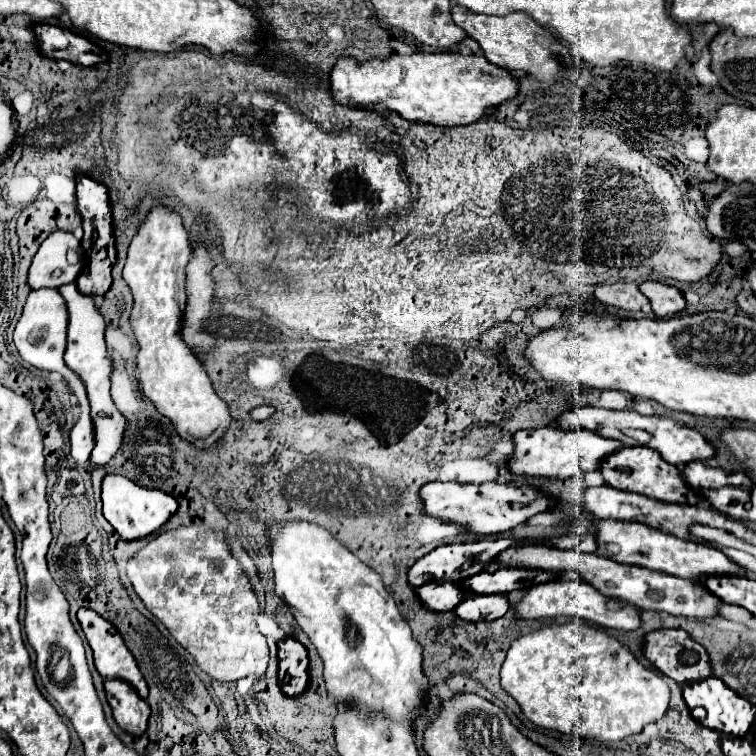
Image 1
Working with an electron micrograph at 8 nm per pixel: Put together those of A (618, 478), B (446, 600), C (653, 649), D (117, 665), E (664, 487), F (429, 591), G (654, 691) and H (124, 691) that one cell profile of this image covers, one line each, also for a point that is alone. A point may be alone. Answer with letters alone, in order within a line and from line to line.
A E
B F
C
D
G
H

